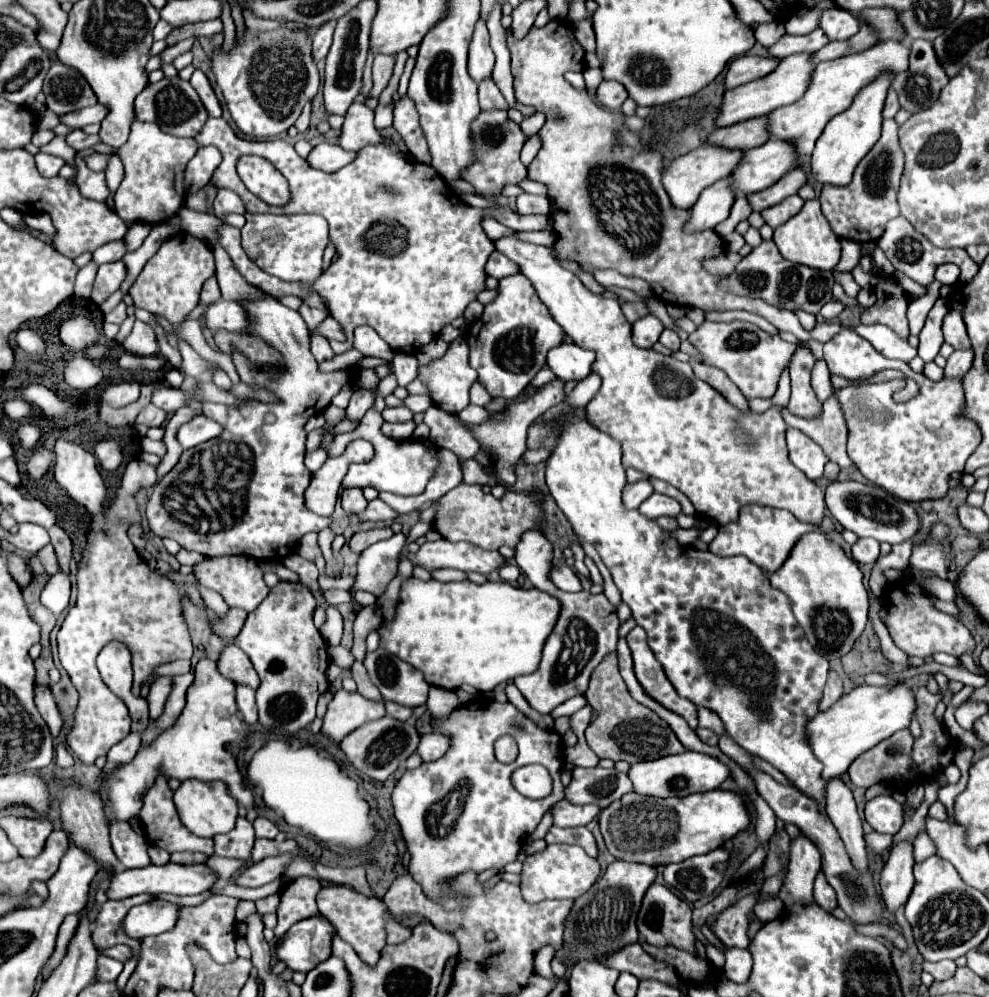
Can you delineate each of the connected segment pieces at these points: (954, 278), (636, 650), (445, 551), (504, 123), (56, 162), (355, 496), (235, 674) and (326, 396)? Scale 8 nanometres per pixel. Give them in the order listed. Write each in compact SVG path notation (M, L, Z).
M940 264L936 268L936 280L940 284L948 284L948 286L954 286L958 282L958 276L960 276L960 268L956 264Z
M636 626L628 632L626 640L632 650L636 678L642 684L642 688L646 690L646 694L652 696L654 700L658 700L660 704L664 704L666 708L670 708L672 712L680 714L690 724L690 728L696 730L696 726L698 726L696 706L674 690L672 682L664 674L664 668L658 664L658 660L654 658L654 652L650 650L650 646L646 642L646 632Z
M444 538L436 542L426 542L420 546L418 554L408 554L414 564L420 564L426 570L434 568L458 568L472 570L480 574L490 574L492 570L506 564L506 558L500 552L488 552L468 542L448 542Z
M482 110L472 124L472 144L474 144L474 164L462 170L462 180L470 182L476 188L476 194L484 198L500 196L502 188L508 184L520 184L528 178L526 166L520 162L520 150L526 142L524 132L516 122L512 122L506 110L486 112Z
M36 154L36 166L38 166L38 172L46 178L52 178L52 176L58 176L60 168L64 166L66 162L58 156L50 156L50 154Z
M360 488L344 490L340 494L340 500L342 500L342 508L344 508L344 512L348 516L350 514L362 514L366 510L366 504L368 504L368 500L362 496L362 490Z
M228 644L218 660L218 670L222 676L228 676L234 684L246 684L248 688L258 688L258 674L248 660L248 656L234 644Z
M264 292L262 300L254 300L254 304L240 306L250 318L250 326L244 328L244 332L254 334L266 344L270 344L284 358L284 368L268 372L264 370L264 366L252 364L246 356L242 356L242 352L234 350L232 360L236 372L240 380L250 386L270 388L270 392L274 392L278 400L274 404L246 400L242 404L242 410L238 406L204 408L206 416L214 418L224 426L222 436L182 452L178 464L154 486L154 492L148 500L146 518L150 532L154 532L156 536L170 536L190 552L200 552L204 556L246 554L256 560L274 562L286 558L306 532L320 532L332 522L330 517L308 512L304 502L304 492L308 488L308 470L304 468L304 426L310 416L324 412L324 408L338 394L338 390L342 390L342 386L350 382L350 374L346 370L326 374L318 368L318 362L310 352L310 330L296 310L282 306L276 298Z

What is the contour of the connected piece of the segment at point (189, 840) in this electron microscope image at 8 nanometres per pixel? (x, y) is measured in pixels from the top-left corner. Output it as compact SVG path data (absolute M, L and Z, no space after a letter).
M158 776L156 782L154 782L154 786L146 792L144 806L140 810L140 822L144 826L146 838L154 846L160 846L160 848L168 850L170 854L172 852L202 852L206 856L212 856L214 854L214 840L212 838L198 838L198 836L194 836L192 832L188 832L180 824L178 814L176 814L176 808L174 808L174 802L172 802L172 790L168 788L168 780L164 776Z

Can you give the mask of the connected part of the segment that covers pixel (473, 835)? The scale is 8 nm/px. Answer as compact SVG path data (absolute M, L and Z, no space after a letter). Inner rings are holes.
M492 698L472 700L470 704L456 708L450 716L432 720L432 728L434 732L448 736L450 740L448 752L434 762L422 764L414 770L406 770L392 792L392 804L394 804L394 816L402 828L402 836L412 856L410 874L418 884L422 884L424 892L436 900L446 894L444 892L446 878L466 872L468 868L472 868L474 872L484 872L488 868L504 868L508 862L518 860L518 848L522 846L522 842L536 830L548 808L554 806L558 800L562 800L564 786L560 782L560 770L564 764L562 762L564 752L562 752L562 738L554 730L550 732L540 728L534 720L518 712L510 702L500 704ZM500 736L512 736L518 744L520 754L512 764L500 764L494 758L494 742ZM526 764L542 764L544 768L548 768L554 780L554 790L550 796L542 800L530 800L522 796L518 790L514 790L510 776L516 768Z

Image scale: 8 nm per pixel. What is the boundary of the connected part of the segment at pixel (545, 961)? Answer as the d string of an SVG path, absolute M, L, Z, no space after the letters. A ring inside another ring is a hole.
M544 946L541 948L534 960L535 972L542 977L545 977L552 981L557 981L557 977L554 975L551 968L551 961L555 955L555 950L552 946Z

